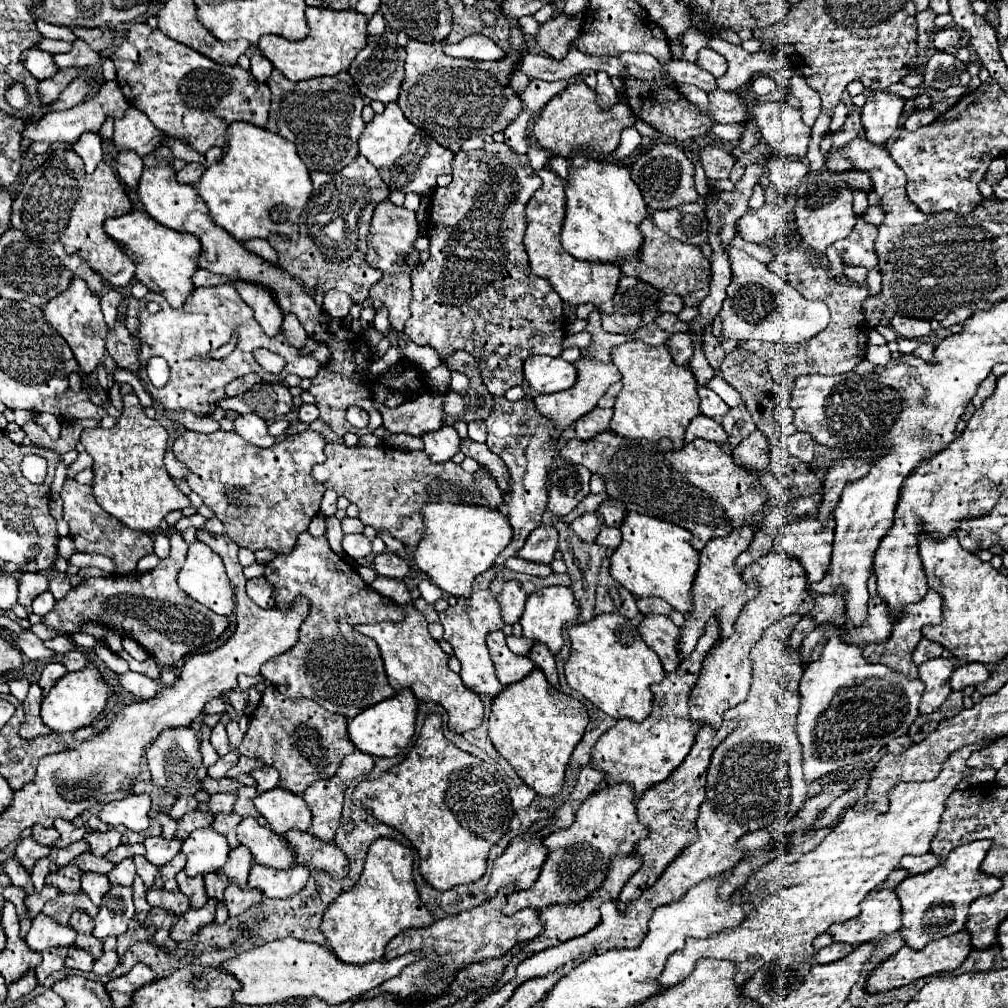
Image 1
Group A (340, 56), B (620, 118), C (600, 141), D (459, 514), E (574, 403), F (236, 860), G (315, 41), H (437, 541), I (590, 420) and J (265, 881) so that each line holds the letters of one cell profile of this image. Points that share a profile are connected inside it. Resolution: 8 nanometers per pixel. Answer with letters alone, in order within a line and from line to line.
A G
B C
D H
E
F
I
J

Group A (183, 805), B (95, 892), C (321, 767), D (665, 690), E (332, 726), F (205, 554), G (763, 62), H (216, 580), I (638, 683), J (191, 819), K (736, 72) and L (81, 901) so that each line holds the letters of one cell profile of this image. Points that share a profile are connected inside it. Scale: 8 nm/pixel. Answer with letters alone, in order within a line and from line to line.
A
B
C E
D
F H
G K
I
J
L

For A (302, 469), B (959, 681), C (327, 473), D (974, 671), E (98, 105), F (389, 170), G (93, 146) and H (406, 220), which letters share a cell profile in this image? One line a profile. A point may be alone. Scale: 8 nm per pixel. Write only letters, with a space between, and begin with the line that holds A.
A
B D
C
E
F
G
H

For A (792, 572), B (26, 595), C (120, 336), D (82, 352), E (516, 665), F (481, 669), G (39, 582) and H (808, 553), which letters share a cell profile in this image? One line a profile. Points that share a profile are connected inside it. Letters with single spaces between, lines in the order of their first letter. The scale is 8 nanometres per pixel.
A
B G
C
D
E
F
H

